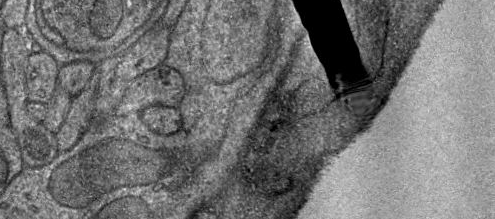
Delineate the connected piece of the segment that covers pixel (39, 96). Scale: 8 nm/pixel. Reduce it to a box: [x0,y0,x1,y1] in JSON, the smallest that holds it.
[25,53,59,105]

